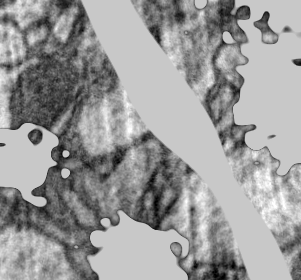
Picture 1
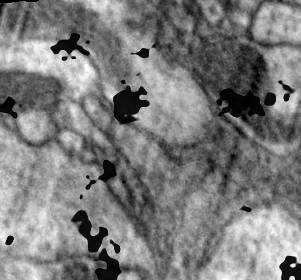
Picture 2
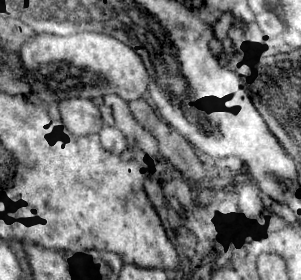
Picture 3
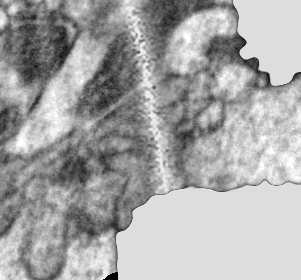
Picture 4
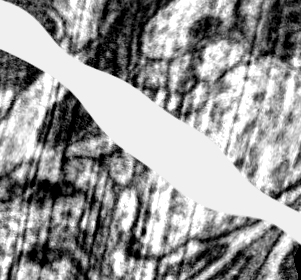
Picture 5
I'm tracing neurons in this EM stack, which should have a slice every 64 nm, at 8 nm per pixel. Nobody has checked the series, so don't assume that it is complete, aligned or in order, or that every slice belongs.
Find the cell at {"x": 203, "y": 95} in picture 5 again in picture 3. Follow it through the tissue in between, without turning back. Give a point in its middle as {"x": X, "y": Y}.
{"x": 113, "y": 140}

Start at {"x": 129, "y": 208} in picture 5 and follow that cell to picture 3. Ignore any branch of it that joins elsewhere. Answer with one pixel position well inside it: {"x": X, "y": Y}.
{"x": 154, "y": 191}

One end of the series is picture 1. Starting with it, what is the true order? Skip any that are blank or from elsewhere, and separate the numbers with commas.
1, 2, 3, 4, 5

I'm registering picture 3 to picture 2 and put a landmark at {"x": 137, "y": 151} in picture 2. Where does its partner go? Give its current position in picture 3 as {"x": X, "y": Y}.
{"x": 177, "y": 155}

